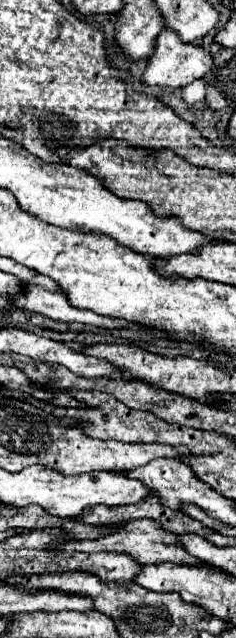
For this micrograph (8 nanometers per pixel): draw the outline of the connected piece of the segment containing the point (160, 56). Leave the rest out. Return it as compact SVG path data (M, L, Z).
M164 27L156 39L156 51L148 59L148 67L146 67L142 81L148 85L162 85L162 87L166 87L166 85L168 87L186 87L194 79L204 77L206 71L210 71L210 65L214 65L214 61L212 61L210 53L206 53L206 49L202 49L200 45L194 45L194 43L184 43L178 37L178 33Z

